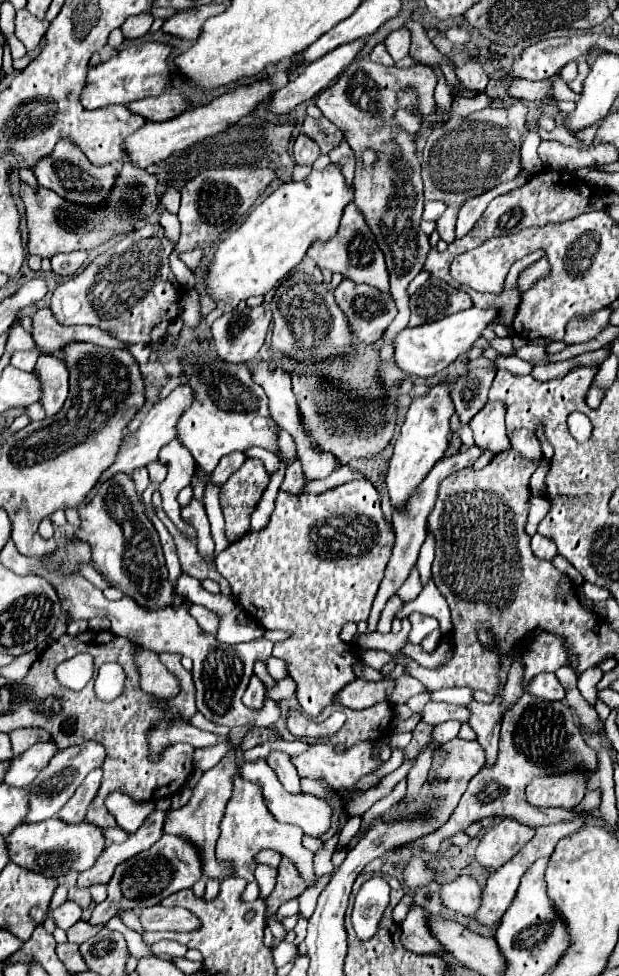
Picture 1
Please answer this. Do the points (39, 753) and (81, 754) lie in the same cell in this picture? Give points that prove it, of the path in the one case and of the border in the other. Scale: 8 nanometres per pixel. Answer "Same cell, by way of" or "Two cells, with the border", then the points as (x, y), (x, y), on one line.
Two cells, with the border (26, 787), (33, 783), (39, 772), (45, 768), (49, 760), (52, 760), (58, 751)

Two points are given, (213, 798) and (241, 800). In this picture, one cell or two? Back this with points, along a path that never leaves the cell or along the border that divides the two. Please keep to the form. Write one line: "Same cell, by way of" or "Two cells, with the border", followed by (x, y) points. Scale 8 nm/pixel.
Two cells, with the border (234, 877), (232, 863), (218, 861), (216, 845), (220, 836), (220, 823), (225, 815), (227, 802), (233, 793), (232, 777), (239, 770)

